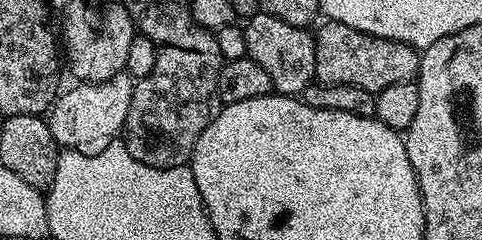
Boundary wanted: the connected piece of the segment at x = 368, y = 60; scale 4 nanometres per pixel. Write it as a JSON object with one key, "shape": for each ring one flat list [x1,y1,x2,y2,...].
{"shape":[[325,20,320,30,315,30,316,76,322,85,353,85,362,91,378,94,394,83,416,81,420,76,421,50,401,41,366,35,346,23]]}

